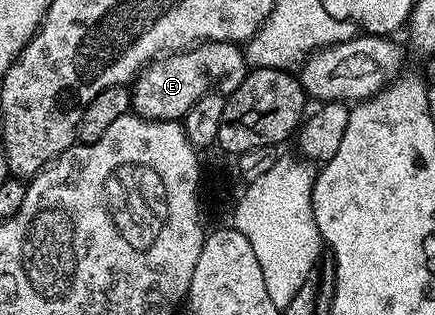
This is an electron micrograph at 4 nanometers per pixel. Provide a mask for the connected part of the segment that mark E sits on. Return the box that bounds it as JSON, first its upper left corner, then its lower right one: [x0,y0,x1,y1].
[141,40,249,121]

